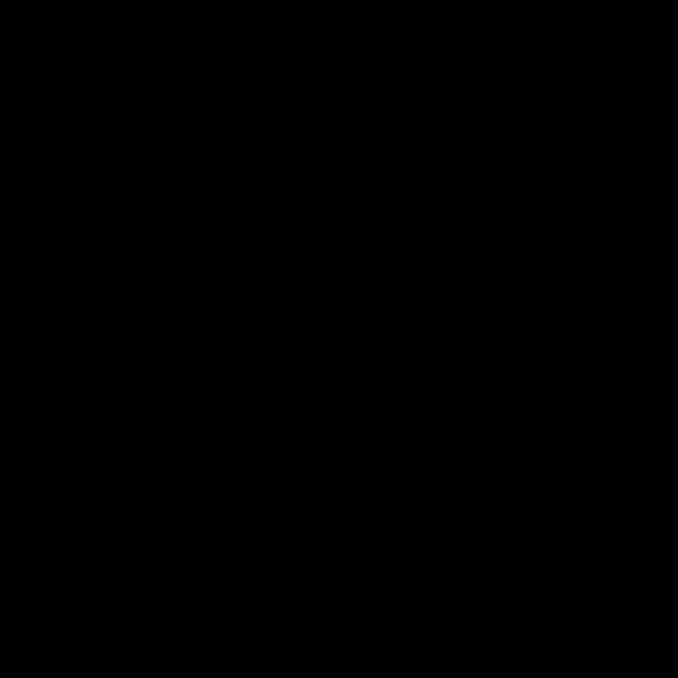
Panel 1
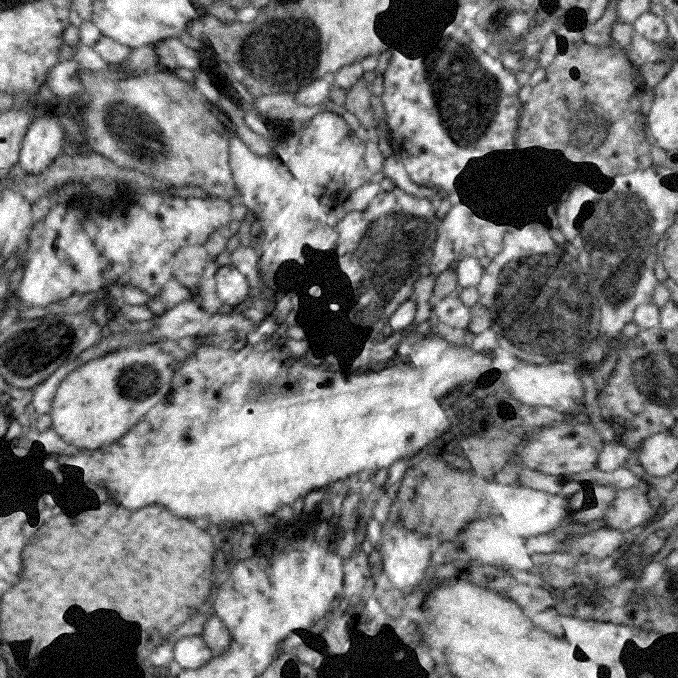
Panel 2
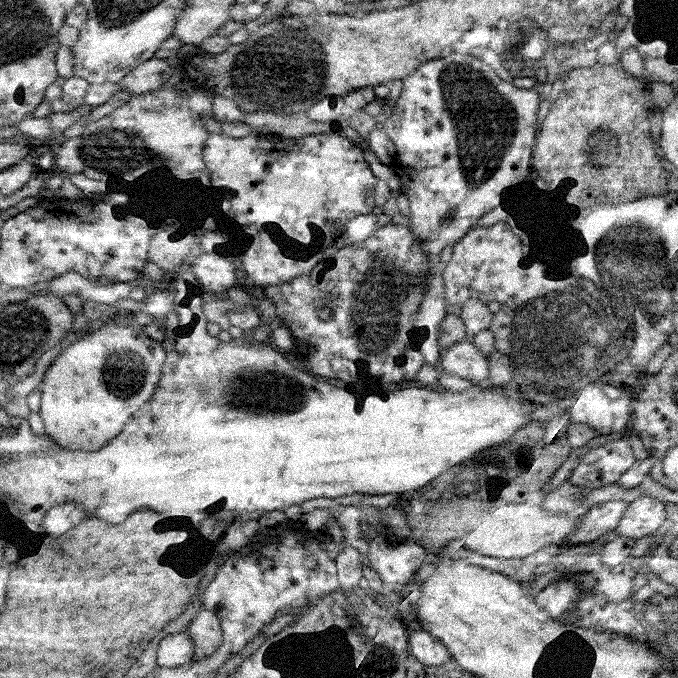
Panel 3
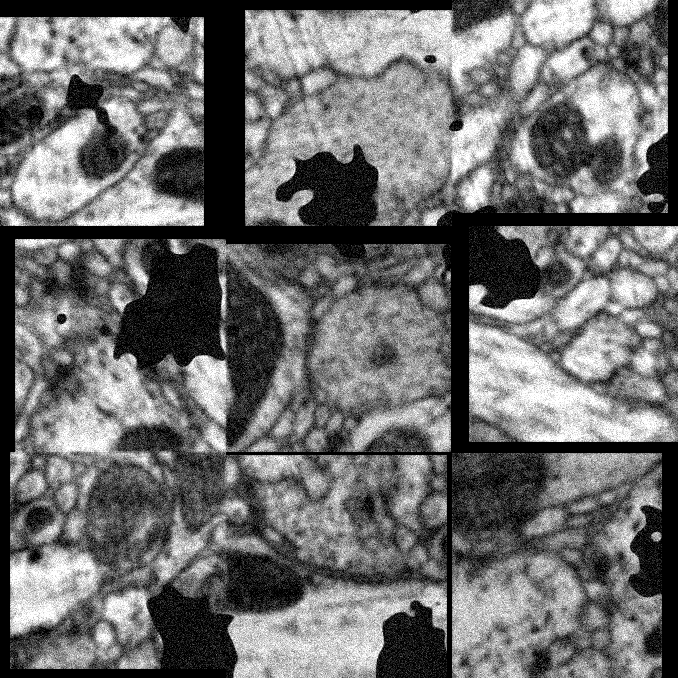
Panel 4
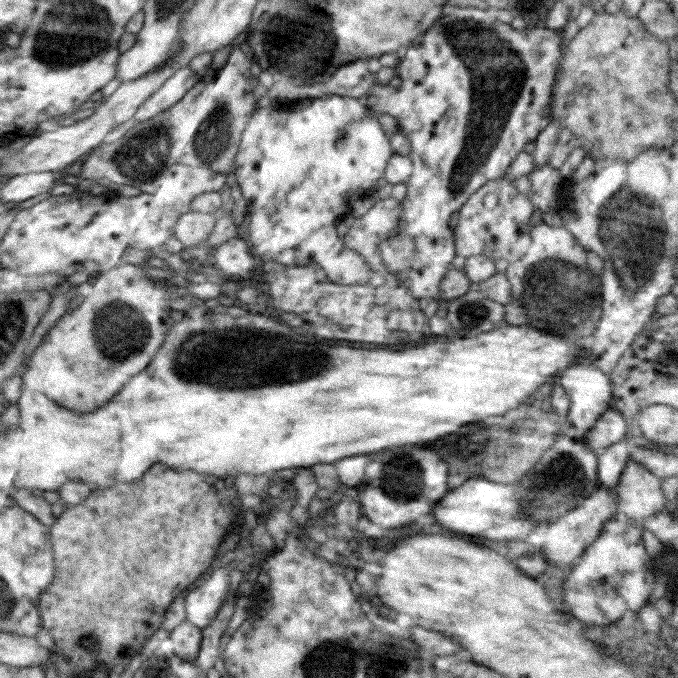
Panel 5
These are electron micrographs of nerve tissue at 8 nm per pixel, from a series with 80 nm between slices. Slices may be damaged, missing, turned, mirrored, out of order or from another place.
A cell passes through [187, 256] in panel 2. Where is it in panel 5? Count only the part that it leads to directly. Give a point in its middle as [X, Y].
[195, 228]

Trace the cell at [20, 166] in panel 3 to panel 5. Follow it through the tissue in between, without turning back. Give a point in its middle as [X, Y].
[23, 187]

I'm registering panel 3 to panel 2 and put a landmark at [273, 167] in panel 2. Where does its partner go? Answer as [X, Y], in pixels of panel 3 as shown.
[250, 151]

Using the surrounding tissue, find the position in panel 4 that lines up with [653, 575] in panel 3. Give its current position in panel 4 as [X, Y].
[676, 345]

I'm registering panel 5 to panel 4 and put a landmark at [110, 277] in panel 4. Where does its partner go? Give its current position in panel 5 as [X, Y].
[344, 501]

